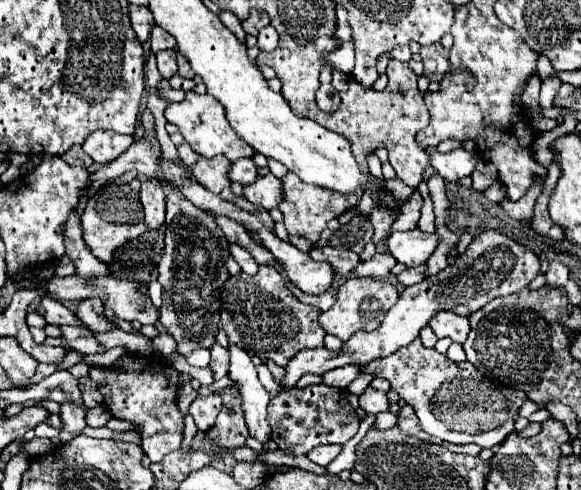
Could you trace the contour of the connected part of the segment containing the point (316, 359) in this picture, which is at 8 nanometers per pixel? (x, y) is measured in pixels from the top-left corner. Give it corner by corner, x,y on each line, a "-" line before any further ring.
484,231
468,245
466,253
460,259
456,259
452,265
448,265
444,271
426,277
426,281
406,287
400,293
396,305
390,309
390,313
386,313
386,321
382,321
382,325
374,333
354,333
354,337
350,337
340,351
328,351
326,347
304,349
302,353
290,359
290,365
286,365
286,377
282,379
280,385
294,387
304,373
320,375
324,371
344,367
348,363
366,365
374,359
388,357
390,353
396,353
400,347
414,341
436,313
452,311
456,315
470,317
474,311
482,309
492,299
518,293
538,273
540,273
540,263
530,249
526,249
518,241
498,231

